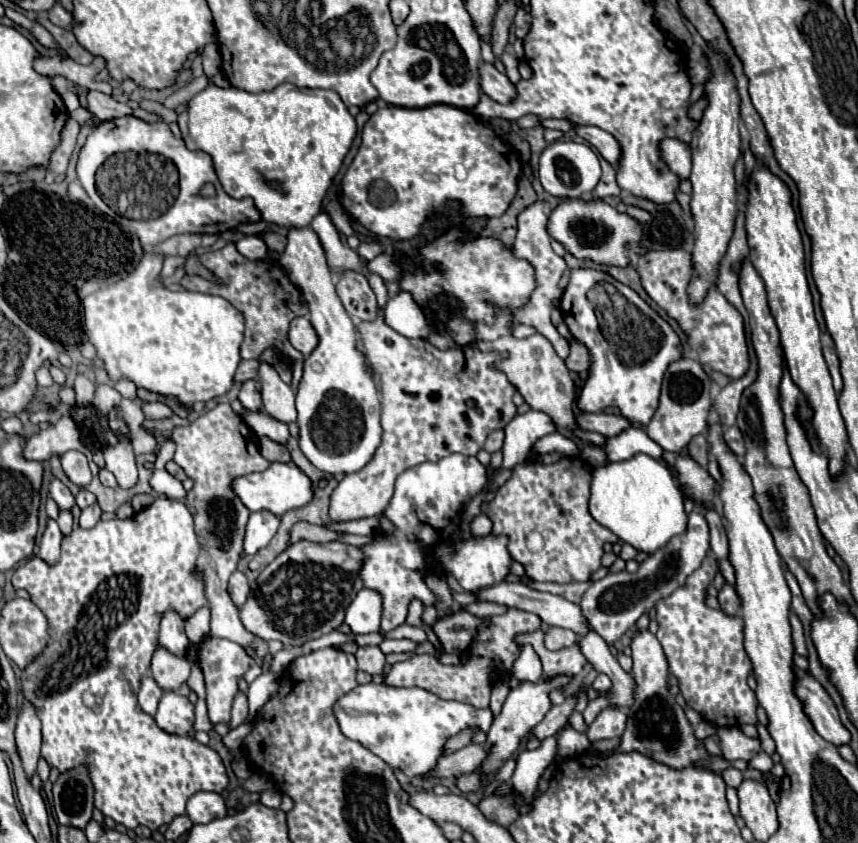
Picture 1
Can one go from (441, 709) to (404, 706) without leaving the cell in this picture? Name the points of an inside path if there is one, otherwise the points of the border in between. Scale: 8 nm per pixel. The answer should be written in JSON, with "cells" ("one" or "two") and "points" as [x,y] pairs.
{"cells":"one","points":[[417,717]]}

